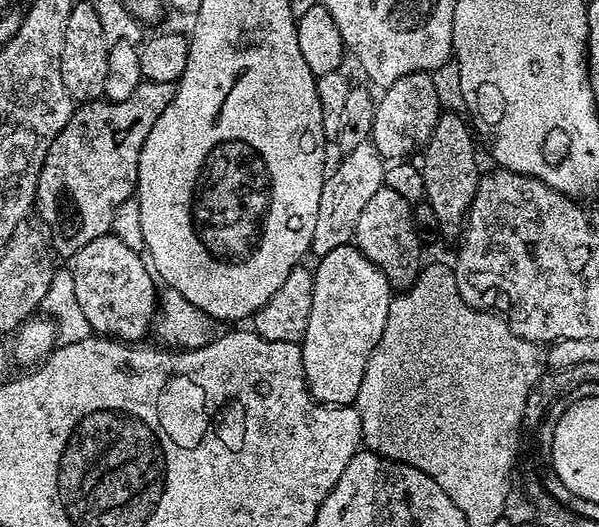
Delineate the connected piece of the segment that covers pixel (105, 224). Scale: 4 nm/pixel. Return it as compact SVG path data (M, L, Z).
M142 81L126 100L113 103L102 97L74 106L67 125L51 141L51 149L47 149L35 200L40 222L50 232L57 231L61 238L57 247L65 257L83 249L87 241L110 234L115 209L123 201L134 198L143 141L147 141L151 125L159 121L176 92L172 83Z

